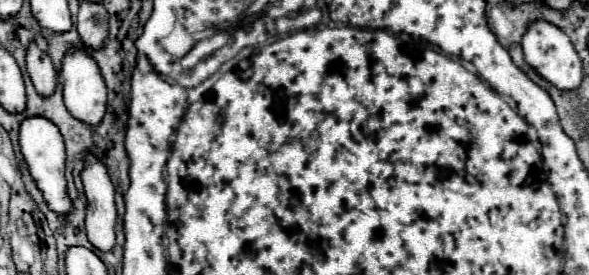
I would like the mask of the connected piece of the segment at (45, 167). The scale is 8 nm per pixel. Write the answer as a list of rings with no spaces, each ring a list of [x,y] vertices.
[[[40,116],[26,118],[20,126],[20,150],[22,150],[22,156],[28,164],[30,176],[34,178],[38,190],[44,196],[44,202],[46,202],[48,210],[52,210],[60,216],[66,216],[72,210],[72,200],[68,196],[66,176],[64,176],[64,170],[66,170],[64,140],[62,140],[62,134],[58,132],[56,124],[52,124],[46,118],[40,118]]]

